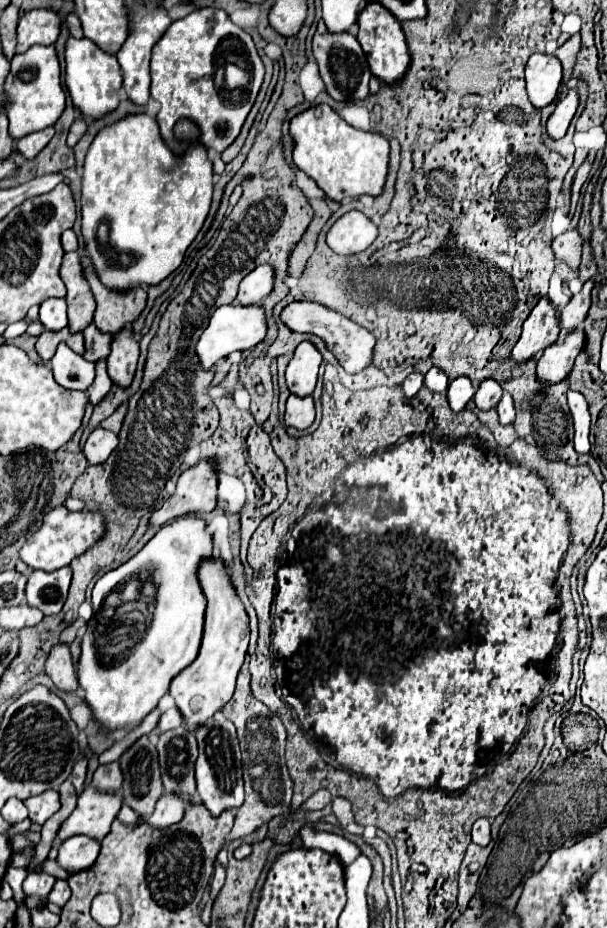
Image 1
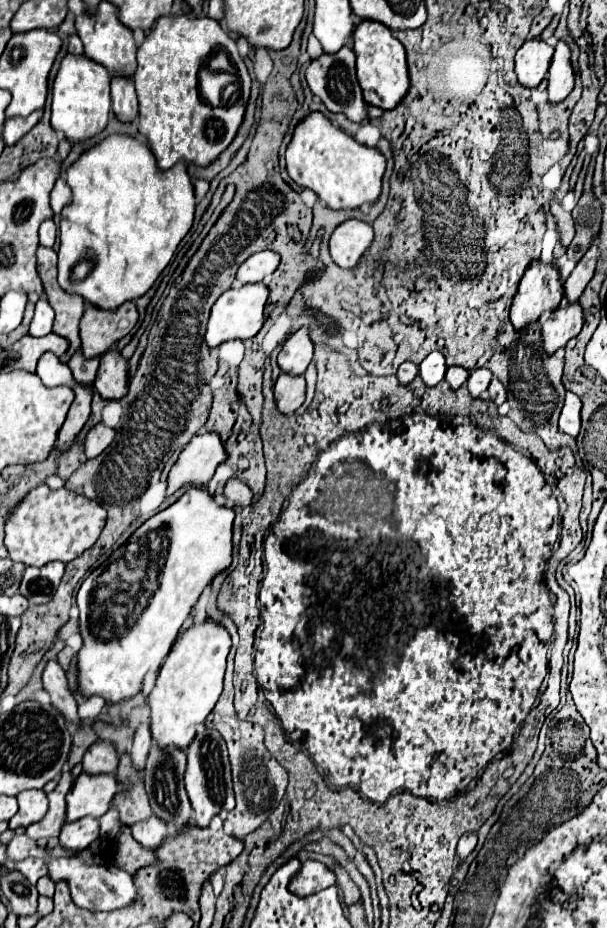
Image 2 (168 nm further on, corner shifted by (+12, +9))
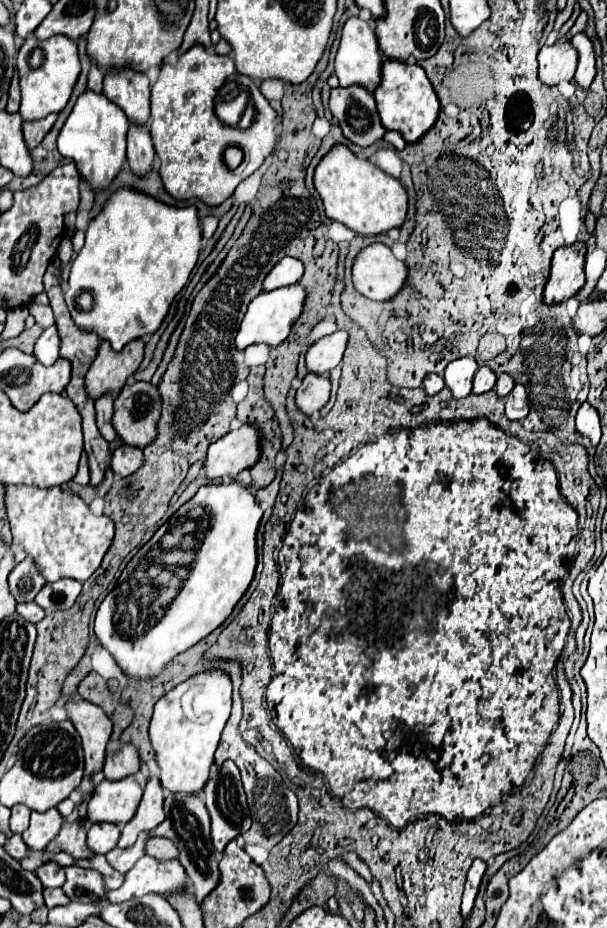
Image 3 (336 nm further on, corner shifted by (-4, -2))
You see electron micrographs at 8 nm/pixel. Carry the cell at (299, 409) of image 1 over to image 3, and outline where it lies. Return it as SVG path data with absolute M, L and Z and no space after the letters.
M306 374L300 390L296 392L296 404L298 408L306 414L312 416L316 414L322 406L326 406L330 398L330 376L328 374Z

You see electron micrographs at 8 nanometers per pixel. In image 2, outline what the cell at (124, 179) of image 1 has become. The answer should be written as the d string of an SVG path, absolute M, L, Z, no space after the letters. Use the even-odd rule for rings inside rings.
M112 133L92 149L84 151L62 173L72 189L72 201L62 209L60 217L60 249L58 249L58 283L70 293L78 293L86 303L100 309L116 309L122 301L134 301L144 295L164 267L170 263L178 243L192 227L194 219L194 185L190 181L184 161L178 161L172 169L160 171L156 157L138 135ZM80 261L92 261L92 271L84 279L72 279L72 269Z

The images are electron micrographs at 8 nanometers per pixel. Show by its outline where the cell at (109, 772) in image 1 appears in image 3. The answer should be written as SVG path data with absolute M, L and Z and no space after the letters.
M122 744L122 748L114 754L108 754L104 760L104 778L106 780L122 780L124 776L136 774L140 770L140 754L132 744Z

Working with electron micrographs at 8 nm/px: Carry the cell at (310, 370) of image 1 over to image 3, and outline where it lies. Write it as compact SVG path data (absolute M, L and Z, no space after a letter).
M336 330L334 334L320 338L306 352L306 368L310 372L320 372L320 374L330 372L340 364L346 344L348 344L346 330Z

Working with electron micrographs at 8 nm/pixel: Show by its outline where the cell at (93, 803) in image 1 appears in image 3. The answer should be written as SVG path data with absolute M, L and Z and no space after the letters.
M134 776L110 782L102 780L88 802L90 822L112 822L124 826L136 814L142 798L142 786Z

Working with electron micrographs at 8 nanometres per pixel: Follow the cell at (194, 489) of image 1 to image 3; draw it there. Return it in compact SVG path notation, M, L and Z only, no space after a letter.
M242 424L238 430L230 430L218 438L206 456L208 478L234 478L246 468L252 468L260 458L262 432L256 424Z

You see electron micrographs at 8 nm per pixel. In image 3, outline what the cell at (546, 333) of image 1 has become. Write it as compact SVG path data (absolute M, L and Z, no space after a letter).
M574 242L572 246L562 246L554 252L552 274L544 288L546 304L568 300L584 286L584 256L584 242Z

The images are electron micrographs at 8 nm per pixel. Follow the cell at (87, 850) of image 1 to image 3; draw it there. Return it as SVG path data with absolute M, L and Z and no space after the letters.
M92 824L88 830L88 848L94 854L106 854L116 848L120 838L120 828L116 824Z

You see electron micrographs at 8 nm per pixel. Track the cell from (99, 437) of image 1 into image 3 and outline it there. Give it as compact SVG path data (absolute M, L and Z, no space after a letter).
M126 444L116 448L112 454L112 470L118 476L130 476L132 472L136 472L140 466L144 464L144 454L142 450L136 448L128 448Z

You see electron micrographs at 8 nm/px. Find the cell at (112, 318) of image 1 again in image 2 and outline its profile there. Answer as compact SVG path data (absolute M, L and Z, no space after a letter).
M124 301L118 309L106 311L100 307L92 307L90 303L84 309L80 321L80 339L84 357L102 355L132 331L138 321L138 311L134 301Z

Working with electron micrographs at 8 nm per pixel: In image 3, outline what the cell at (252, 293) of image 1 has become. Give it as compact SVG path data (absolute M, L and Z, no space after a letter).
M282 258L266 276L264 290L276 290L296 284L304 274L304 264L298 258Z

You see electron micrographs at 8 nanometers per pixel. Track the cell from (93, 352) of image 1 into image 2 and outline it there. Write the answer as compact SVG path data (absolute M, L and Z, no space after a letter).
M78 349L68 361L68 365L74 373L74 381L78 381L78 383L92 383L96 377L96 371L98 371L98 363L100 363L100 357L92 357L92 359L82 357L82 349Z

